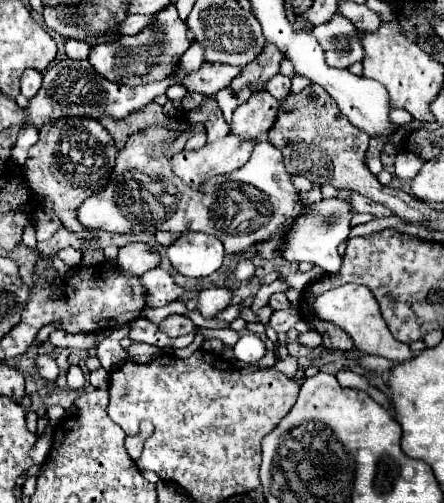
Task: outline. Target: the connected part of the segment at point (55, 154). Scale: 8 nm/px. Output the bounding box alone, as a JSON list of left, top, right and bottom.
[24,116,116,266]

